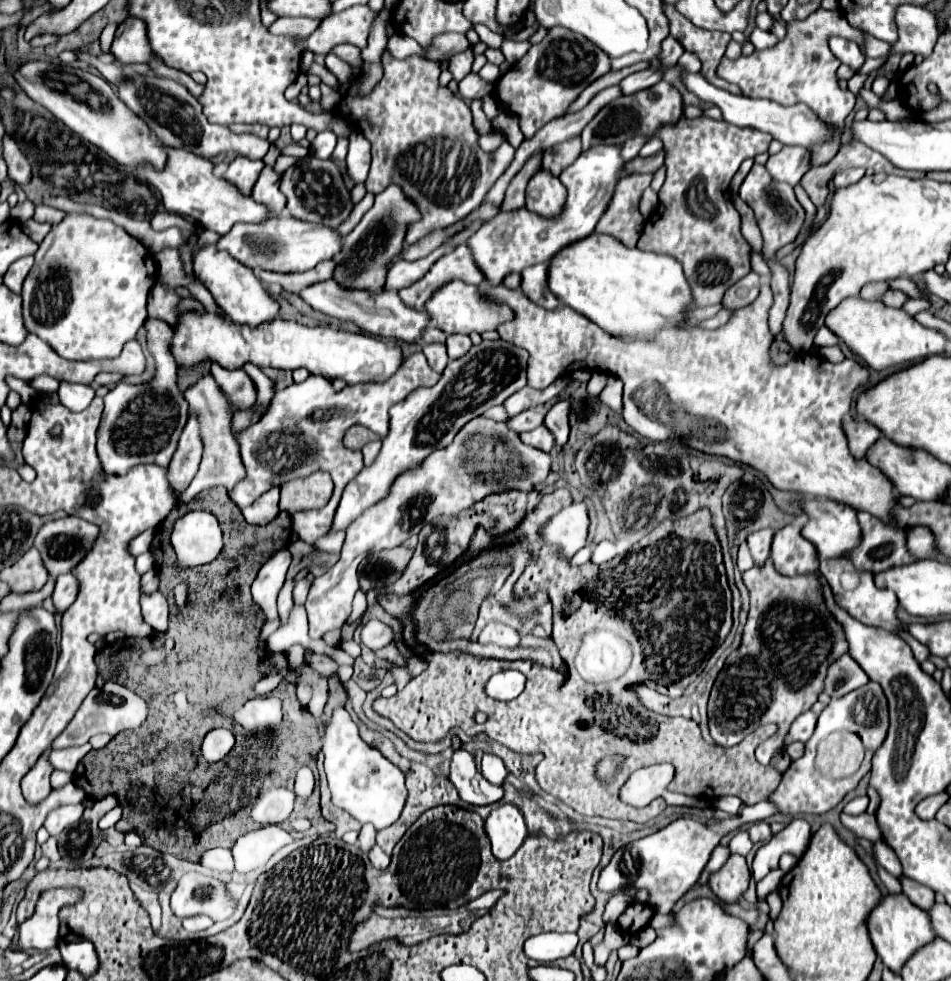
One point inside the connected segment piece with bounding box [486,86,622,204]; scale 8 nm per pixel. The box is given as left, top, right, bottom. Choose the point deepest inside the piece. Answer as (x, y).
(571, 125)

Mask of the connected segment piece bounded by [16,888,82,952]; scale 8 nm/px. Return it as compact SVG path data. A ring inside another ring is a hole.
M50 888L44 890L36 902L34 916L20 924L20 936L16 948L26 950L48 950L58 944L58 912L64 906L82 900L78 888Z

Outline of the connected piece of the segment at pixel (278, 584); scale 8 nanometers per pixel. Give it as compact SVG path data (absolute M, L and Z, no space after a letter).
M290 550L274 552L272 558L262 564L262 568L256 574L256 580L252 582L252 598L264 610L266 620L278 618L276 596L284 584L290 562L292 562Z

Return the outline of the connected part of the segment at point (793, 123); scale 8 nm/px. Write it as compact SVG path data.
M680 70L680 74L682 74L684 84L688 86L688 90L692 90L704 102L716 104L722 110L724 120L730 122L730 124L758 128L762 132L772 134L772 138L780 140L782 144L816 146L816 144L824 144L826 138L830 138L830 130L828 130L830 126L820 122L820 118L816 114L812 114L812 110L808 106L802 106L802 104L782 106L778 102L770 102L770 100L764 100L764 98L748 98L748 96L740 96L740 94L730 94L726 90L720 90L720 88L712 86L702 74L688 74L684 70Z

